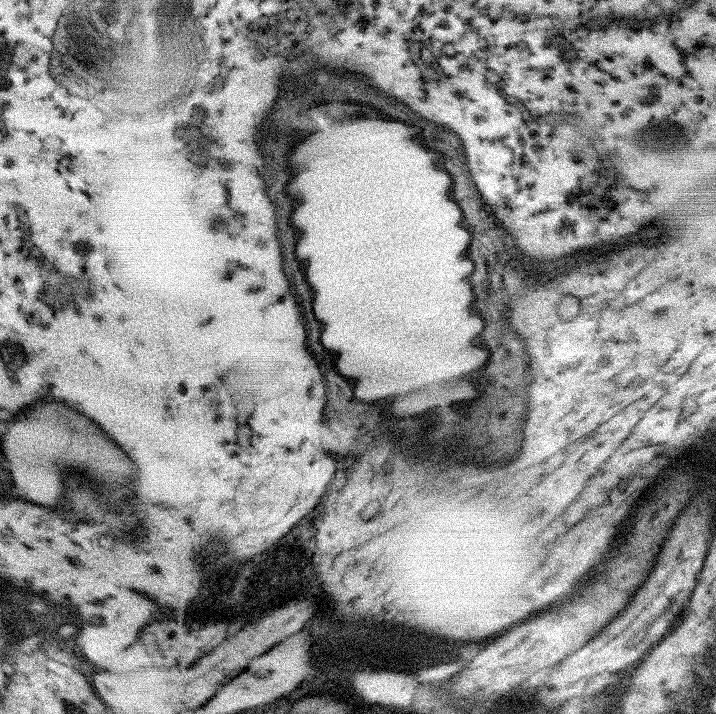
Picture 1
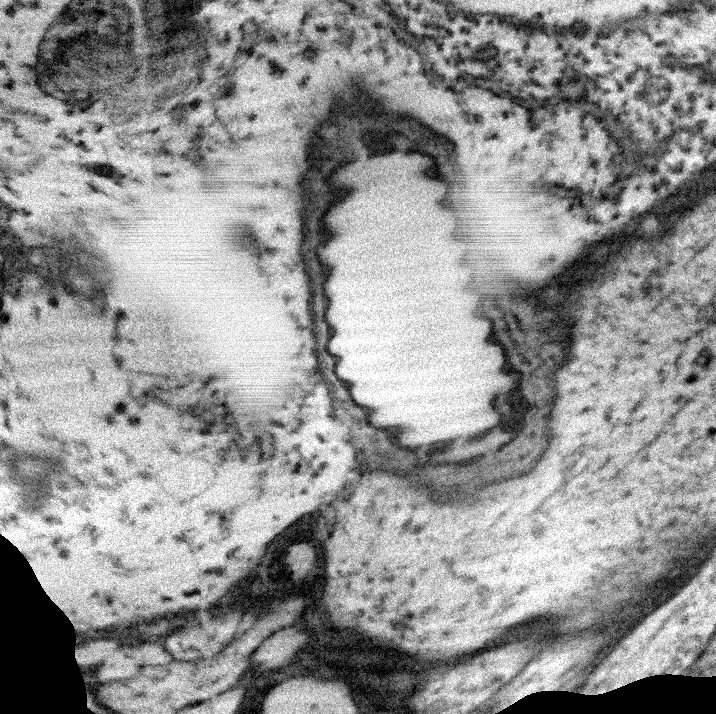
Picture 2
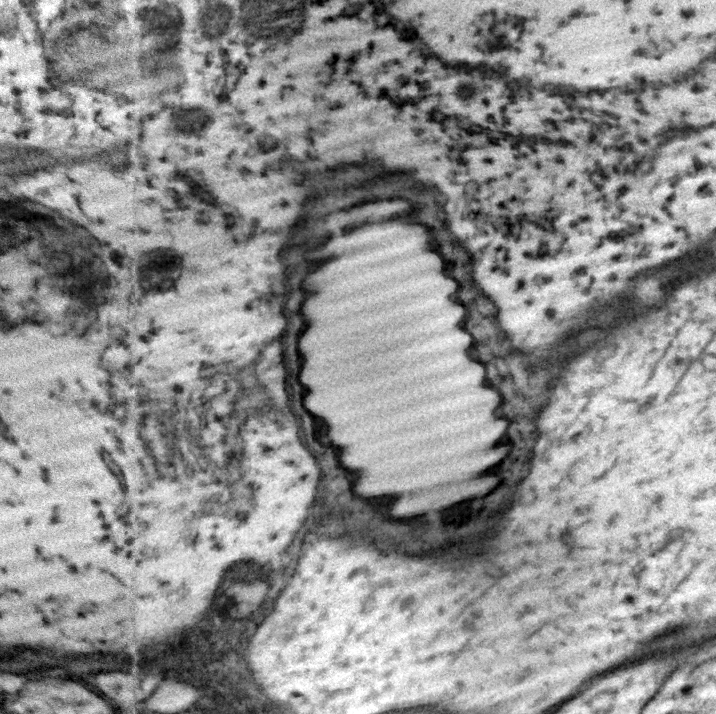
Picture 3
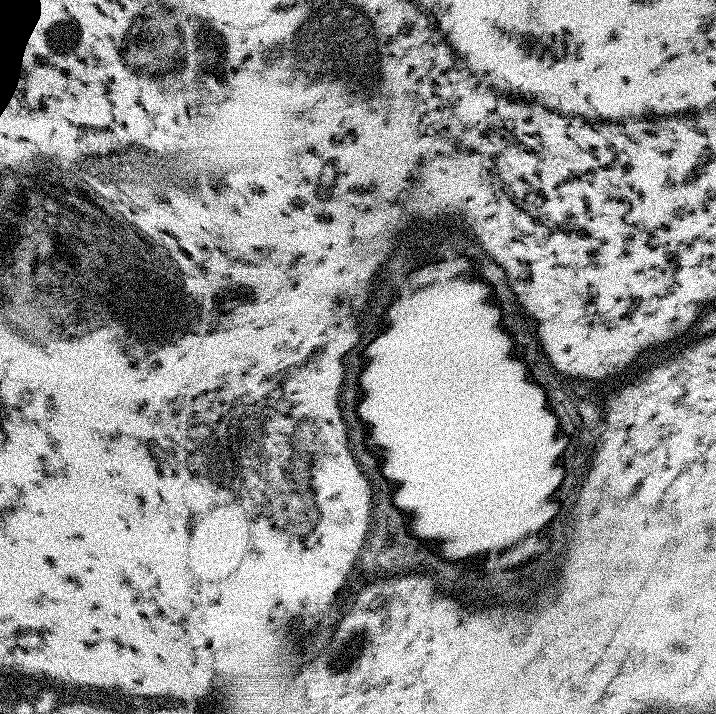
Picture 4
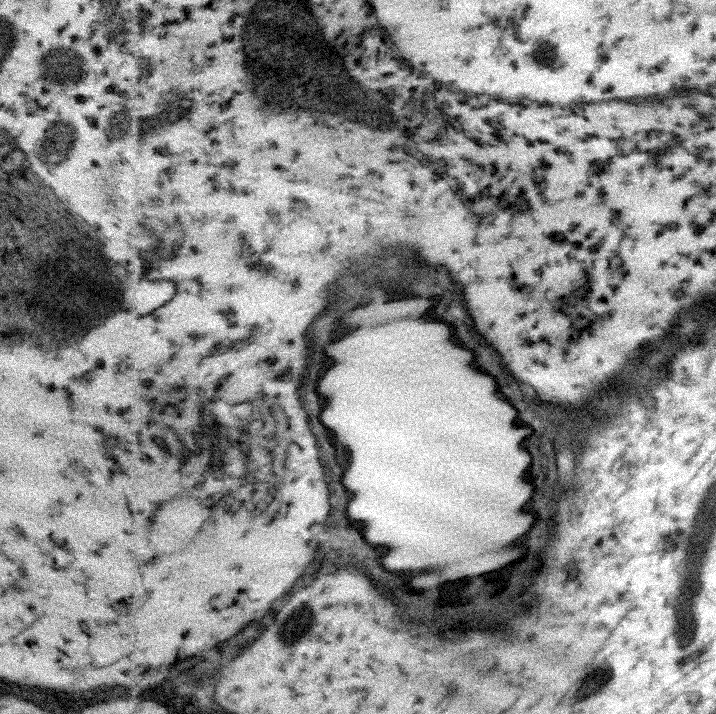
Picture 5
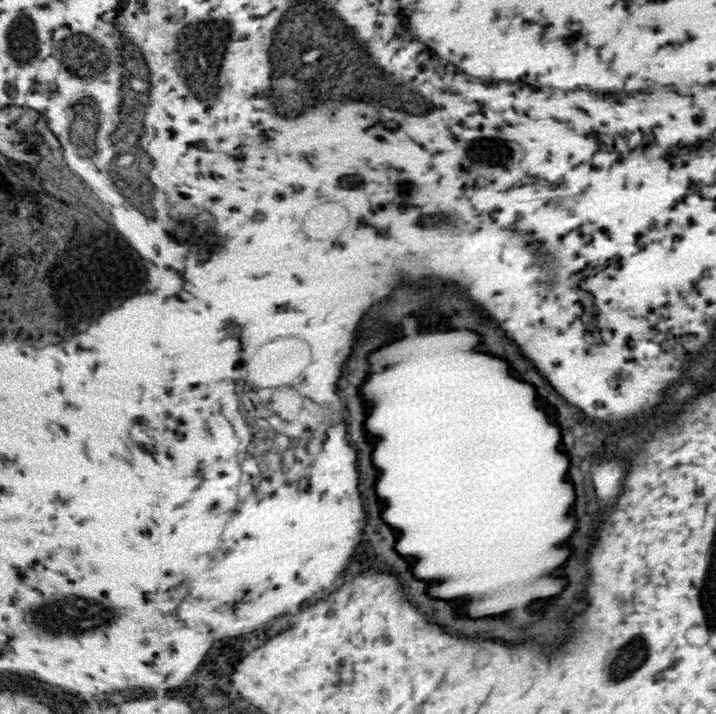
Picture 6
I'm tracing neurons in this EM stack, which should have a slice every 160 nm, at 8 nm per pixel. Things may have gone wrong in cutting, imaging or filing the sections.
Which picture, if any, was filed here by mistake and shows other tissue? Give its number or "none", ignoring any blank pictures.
none

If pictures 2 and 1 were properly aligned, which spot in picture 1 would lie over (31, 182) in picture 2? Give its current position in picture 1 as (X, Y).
(42, 177)

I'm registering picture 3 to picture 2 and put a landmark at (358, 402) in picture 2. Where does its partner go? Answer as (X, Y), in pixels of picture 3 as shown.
(320, 417)

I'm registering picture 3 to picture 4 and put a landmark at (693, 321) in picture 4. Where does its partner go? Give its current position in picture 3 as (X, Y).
(652, 312)

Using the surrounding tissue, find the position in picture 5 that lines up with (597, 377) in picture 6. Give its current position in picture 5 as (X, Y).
(571, 392)

